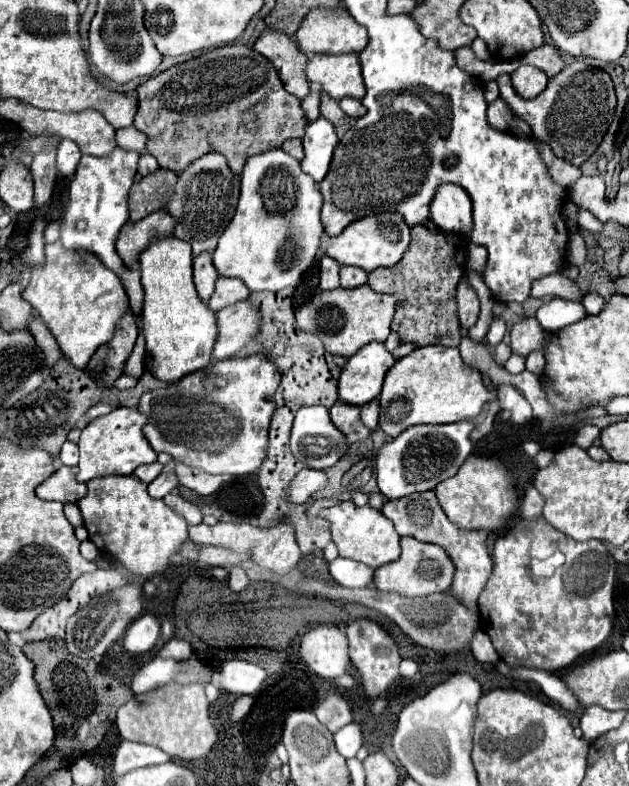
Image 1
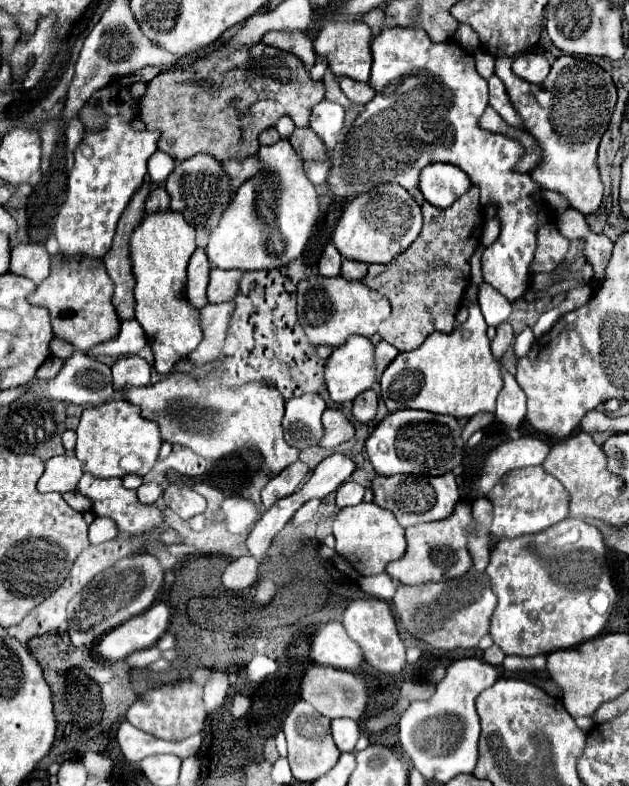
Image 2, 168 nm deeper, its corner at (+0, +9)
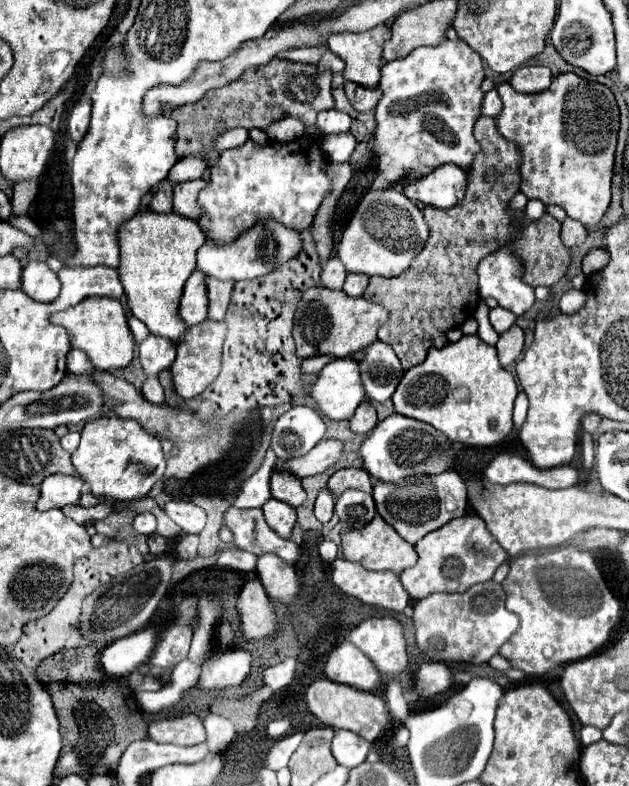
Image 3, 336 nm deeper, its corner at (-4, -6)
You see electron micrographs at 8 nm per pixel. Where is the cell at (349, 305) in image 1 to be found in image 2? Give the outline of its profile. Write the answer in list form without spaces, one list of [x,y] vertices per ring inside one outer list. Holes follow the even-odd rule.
[[[311,277],[299,283],[297,287],[297,309],[299,309],[299,323],[309,337],[309,341],[329,347],[343,345],[351,335],[365,335],[373,337],[381,321],[385,321],[391,313],[391,305],[387,297],[375,293],[363,281],[347,281],[343,277]]]

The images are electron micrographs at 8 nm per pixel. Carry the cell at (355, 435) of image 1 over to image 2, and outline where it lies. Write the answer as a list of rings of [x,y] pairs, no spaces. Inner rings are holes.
[[[325,409],[323,427],[325,427],[325,435],[323,441],[319,443],[321,447],[337,447],[355,435],[353,423],[345,417],[341,409]]]

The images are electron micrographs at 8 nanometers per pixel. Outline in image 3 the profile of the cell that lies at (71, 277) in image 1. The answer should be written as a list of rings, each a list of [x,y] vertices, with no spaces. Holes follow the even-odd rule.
[[[85,298],[73,308],[67,308],[63,312],[57,312],[51,316],[53,324],[61,324],[71,334],[73,346],[87,352],[91,364],[97,370],[117,370],[125,368],[135,354],[135,338],[133,332],[127,326],[127,316],[119,300],[113,298]]]

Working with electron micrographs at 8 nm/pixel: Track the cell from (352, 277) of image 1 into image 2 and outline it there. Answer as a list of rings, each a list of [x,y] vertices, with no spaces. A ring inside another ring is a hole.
[[[343,259],[343,265],[341,265],[341,277],[345,279],[355,279],[355,281],[361,281],[367,273],[367,265],[361,263],[361,261],[351,261],[351,259]]]

